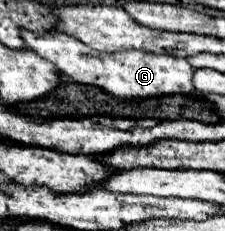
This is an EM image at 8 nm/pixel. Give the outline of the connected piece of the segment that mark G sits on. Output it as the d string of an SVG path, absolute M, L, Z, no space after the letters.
M20 29L20 37L28 45L28 49L36 51L40 57L54 63L60 69L60 73L68 75L76 83L96 85L120 99L142 99L142 97L190 93L194 89L192 67L182 57L174 57L168 53L148 53L138 49L126 49L120 53L92 53L88 45L60 31L48 31L38 35L28 29Z

